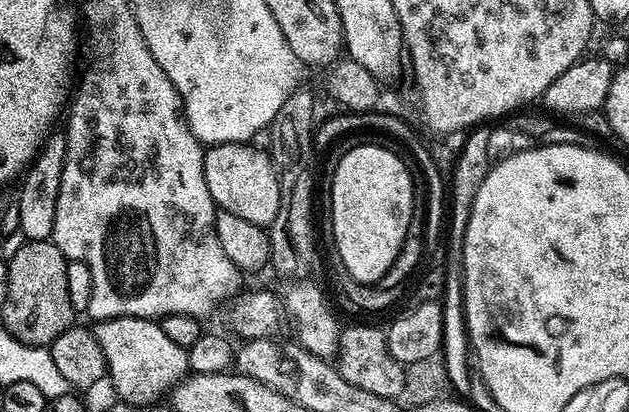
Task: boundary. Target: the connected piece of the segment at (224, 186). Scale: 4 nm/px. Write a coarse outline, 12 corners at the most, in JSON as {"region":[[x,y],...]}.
{"region":[[242,141],[203,154],[218,208],[262,227],[279,210],[270,152]]}

